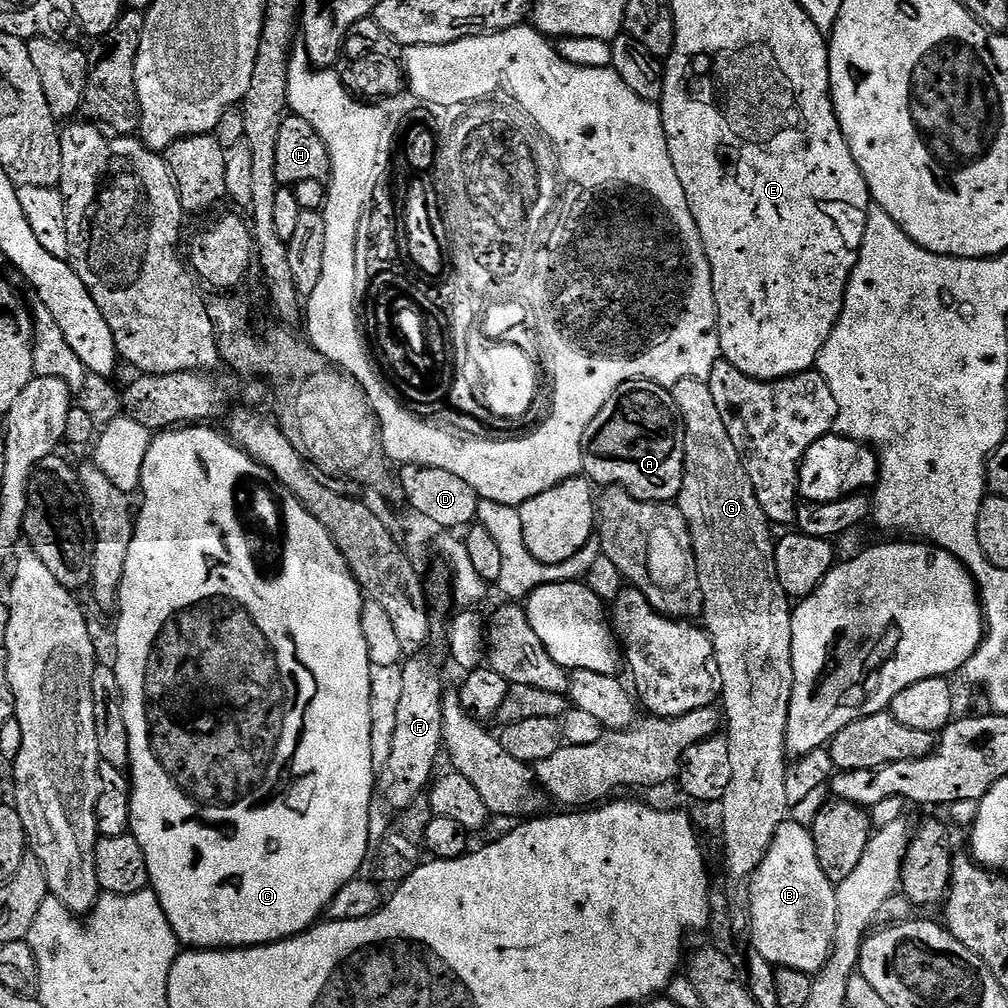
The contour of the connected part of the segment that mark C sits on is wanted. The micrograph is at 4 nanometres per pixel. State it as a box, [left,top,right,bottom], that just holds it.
[114,426,378,950]

